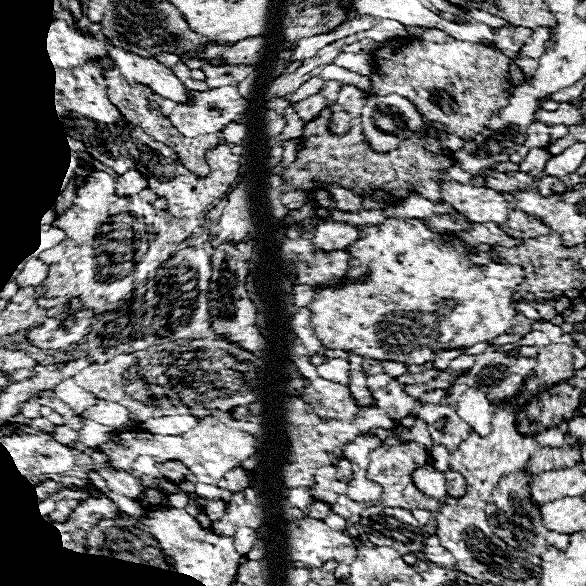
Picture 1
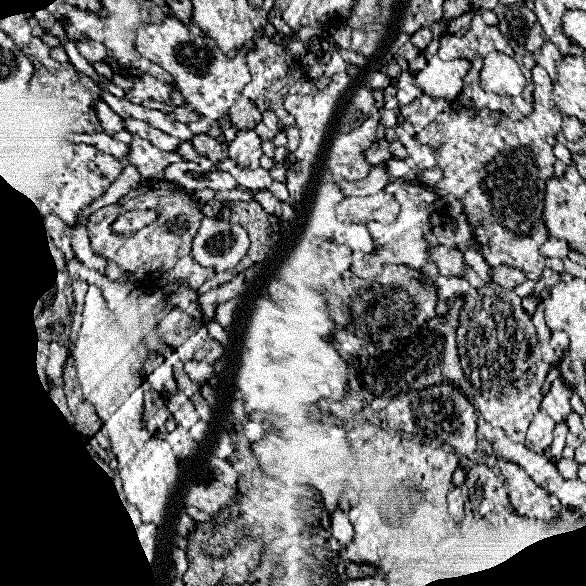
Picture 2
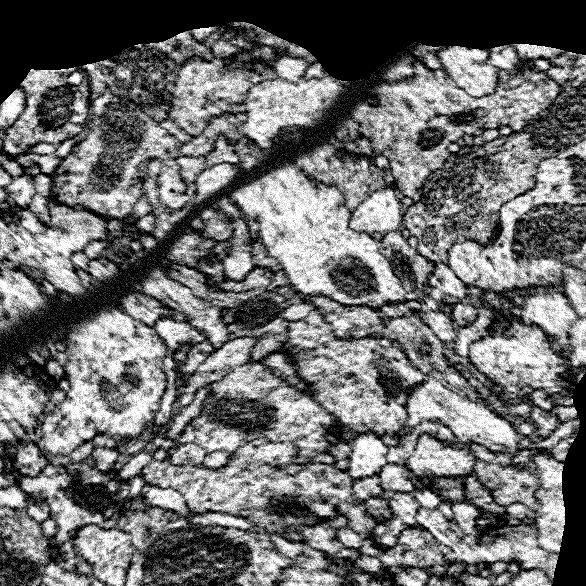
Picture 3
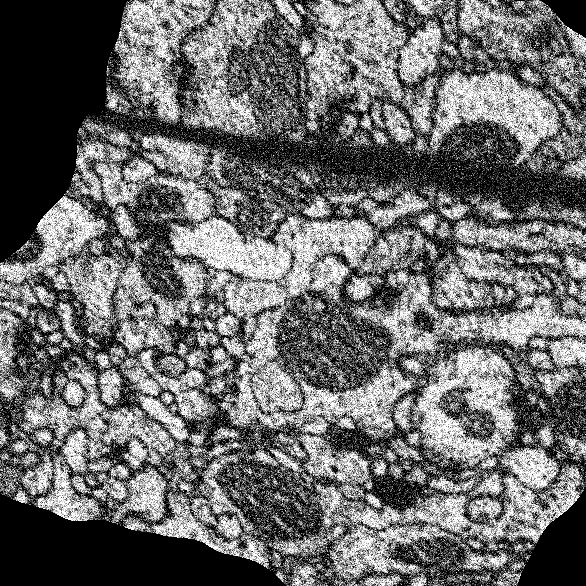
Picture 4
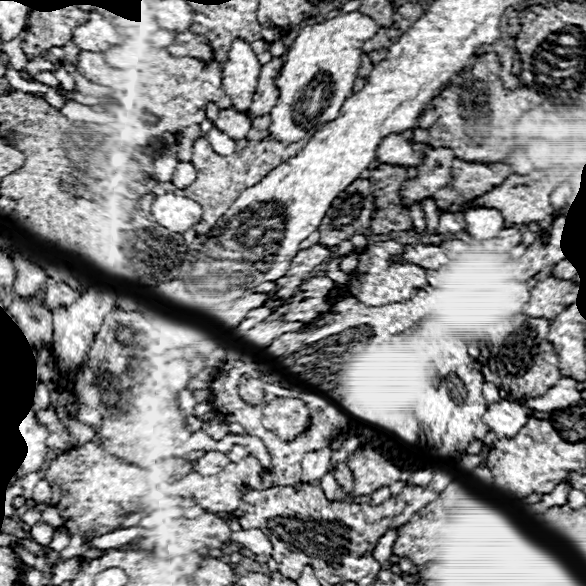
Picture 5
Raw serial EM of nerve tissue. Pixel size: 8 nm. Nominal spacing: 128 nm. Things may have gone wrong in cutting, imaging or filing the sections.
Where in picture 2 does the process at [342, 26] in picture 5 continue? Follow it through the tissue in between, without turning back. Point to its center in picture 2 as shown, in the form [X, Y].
[149, 473]

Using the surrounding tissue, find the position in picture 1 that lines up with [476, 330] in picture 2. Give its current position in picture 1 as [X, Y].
[212, 355]

